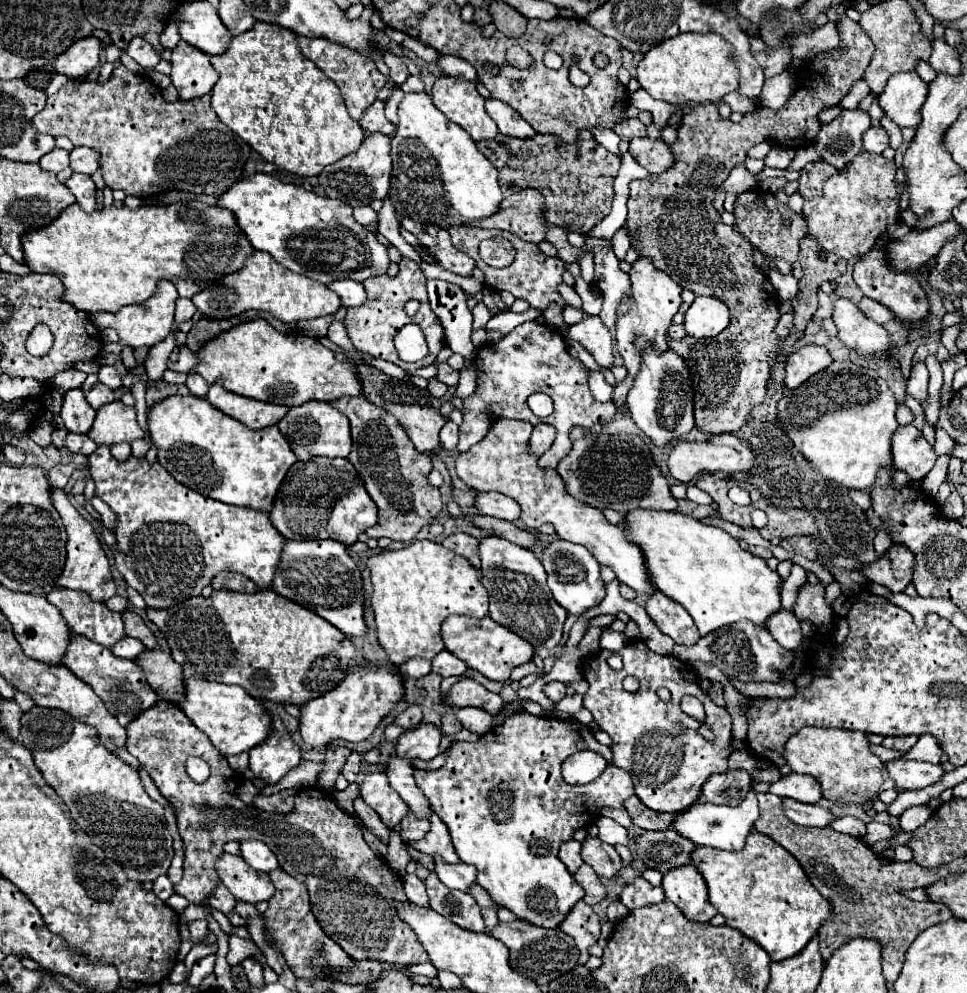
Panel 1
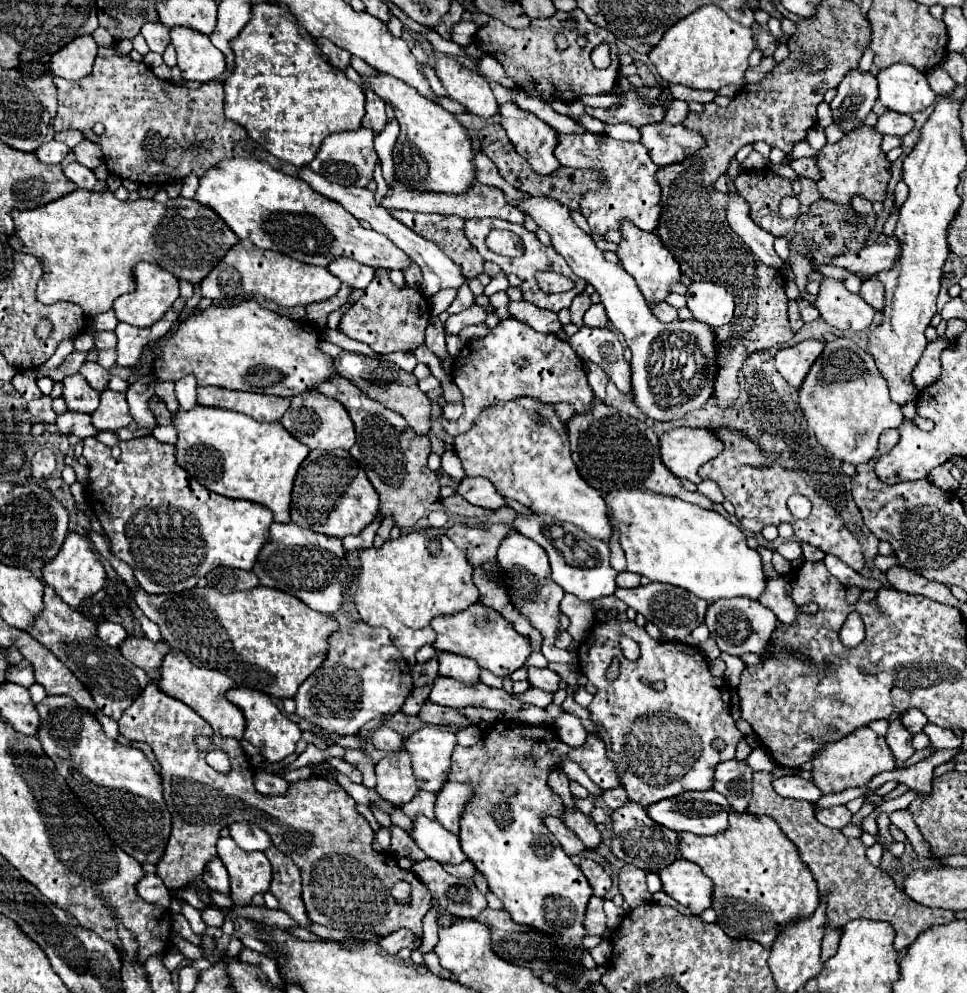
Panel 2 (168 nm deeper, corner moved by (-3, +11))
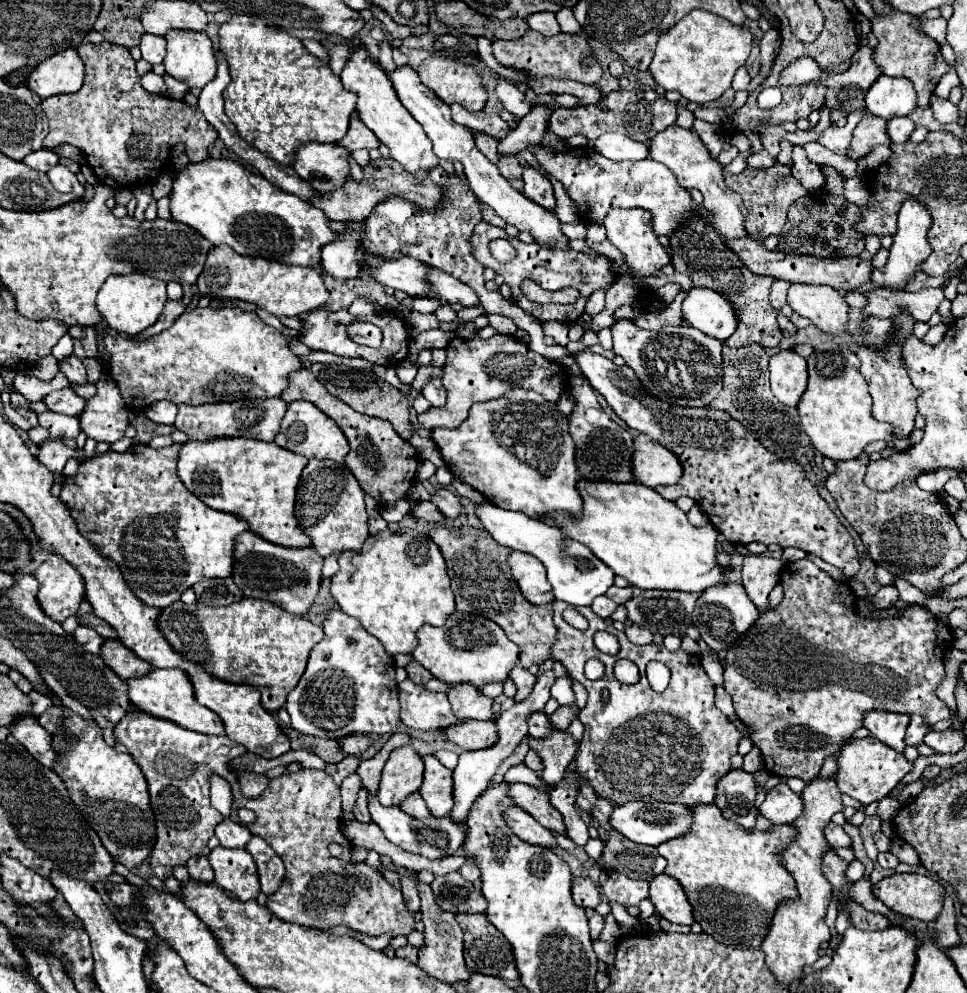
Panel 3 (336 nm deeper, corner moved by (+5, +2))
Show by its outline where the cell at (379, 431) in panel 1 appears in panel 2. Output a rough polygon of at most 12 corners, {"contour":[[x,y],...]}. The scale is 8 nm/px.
{"contour":[[338,374],[356,426],[350,454],[382,518],[412,528],[440,498],[428,436]]}

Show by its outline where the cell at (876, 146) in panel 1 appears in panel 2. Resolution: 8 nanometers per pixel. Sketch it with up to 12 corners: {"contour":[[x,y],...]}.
{"contour":[[884,112],[874,126],[882,136],[904,136],[914,120],[900,112]]}

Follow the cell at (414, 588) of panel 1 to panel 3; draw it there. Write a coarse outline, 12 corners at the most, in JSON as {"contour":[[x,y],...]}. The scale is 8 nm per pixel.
{"contour":[[414,529],[338,555],[338,607],[390,655],[454,611],[446,563]]}

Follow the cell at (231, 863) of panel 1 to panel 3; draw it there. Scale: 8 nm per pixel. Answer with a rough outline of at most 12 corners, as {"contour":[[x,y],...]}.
{"contour":[[216,847],[208,855],[214,881],[232,895],[260,893],[246,849]]}

